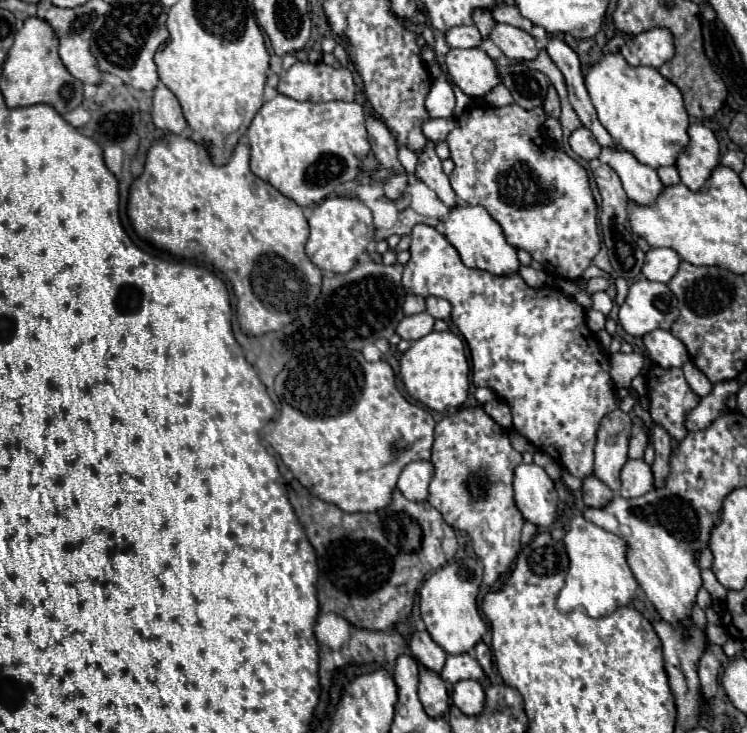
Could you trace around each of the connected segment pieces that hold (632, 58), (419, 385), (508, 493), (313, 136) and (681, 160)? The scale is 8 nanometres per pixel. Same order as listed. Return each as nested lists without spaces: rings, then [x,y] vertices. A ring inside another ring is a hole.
[[[650,29],[626,43],[620,53],[630,65],[660,67],[674,57],[674,39],[668,29]]]
[[[432,331],[414,341],[400,357],[400,377],[406,393],[434,411],[460,407],[466,401],[470,389],[468,371],[470,367],[464,355],[464,343],[452,331]]]
[[[476,405],[460,409],[454,415],[446,415],[442,421],[436,423],[432,463],[434,463],[434,479],[430,481],[428,487],[428,503],[442,513],[448,525],[452,525],[454,529],[464,529],[470,535],[472,547],[484,565],[484,583],[488,587],[496,585],[498,579],[508,573],[520,551],[520,531],[524,519],[514,503],[512,477],[514,469],[522,463],[522,455],[512,449],[508,431],[502,429],[492,417],[488,417],[480,405]]]
[[[276,95],[260,107],[246,137],[252,149],[252,173],[300,207],[316,205],[330,197],[338,185],[356,179],[360,159],[370,151],[364,111],[358,103],[346,101],[312,103]]]
[[[698,123],[688,127],[688,135],[690,141],[686,149],[676,157],[676,169],[680,173],[680,181],[690,191],[700,191],[714,167],[718,165],[718,141],[712,129]]]

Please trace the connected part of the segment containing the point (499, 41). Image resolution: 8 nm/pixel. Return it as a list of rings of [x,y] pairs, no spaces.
[[[506,23],[494,25],[494,29],[490,31],[490,41],[494,41],[506,57],[516,61],[530,61],[538,55],[536,41],[526,31]]]

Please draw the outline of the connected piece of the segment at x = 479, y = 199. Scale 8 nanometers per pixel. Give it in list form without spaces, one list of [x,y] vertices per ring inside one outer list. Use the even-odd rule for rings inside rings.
[[[516,103],[504,107],[468,107],[456,119],[456,127],[446,137],[450,159],[454,161],[454,171],[448,179],[462,203],[482,205],[490,217],[500,223],[506,241],[514,249],[528,251],[532,259],[546,267],[548,273],[576,281],[600,251],[596,203],[586,169],[562,149],[554,149],[556,145],[544,143],[544,121],[546,113],[542,107],[522,109]]]

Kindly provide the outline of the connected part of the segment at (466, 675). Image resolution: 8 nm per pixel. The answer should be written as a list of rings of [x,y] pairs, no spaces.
[[[460,653],[460,655],[448,655],[446,665],[440,671],[442,679],[448,683],[456,683],[462,679],[484,679],[484,671],[478,665],[478,661],[470,653]]]

